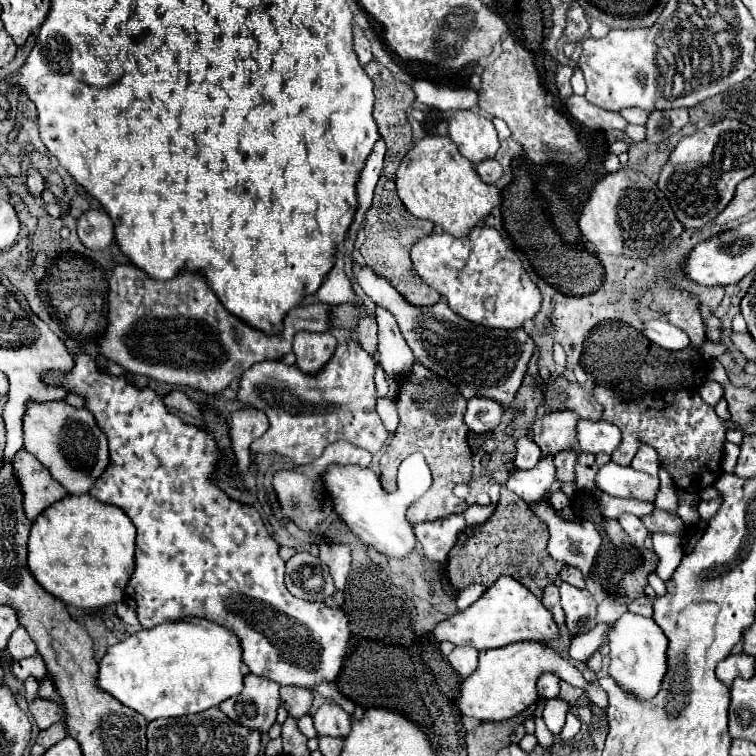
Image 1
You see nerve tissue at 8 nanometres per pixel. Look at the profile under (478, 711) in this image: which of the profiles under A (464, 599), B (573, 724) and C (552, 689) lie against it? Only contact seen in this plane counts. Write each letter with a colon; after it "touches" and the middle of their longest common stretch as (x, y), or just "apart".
A: apart
B: apart
C: touches (544, 674)

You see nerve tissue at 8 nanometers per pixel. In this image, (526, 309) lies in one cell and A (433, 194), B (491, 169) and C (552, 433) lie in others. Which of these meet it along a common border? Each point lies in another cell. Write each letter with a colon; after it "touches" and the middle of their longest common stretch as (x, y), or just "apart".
A: touches (456, 236)
B: apart
C: apart

